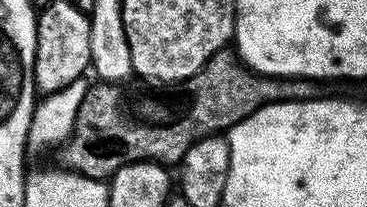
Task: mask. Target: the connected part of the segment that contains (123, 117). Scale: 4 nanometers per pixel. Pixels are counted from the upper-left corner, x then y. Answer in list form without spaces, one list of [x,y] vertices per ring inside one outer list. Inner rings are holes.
[[[232,49],[215,51],[213,55],[207,56],[206,62],[208,64],[201,71],[196,71],[193,75],[191,72],[181,83],[157,86],[152,99],[144,91],[123,91],[124,87],[119,82],[93,82],[88,88],[86,106],[82,113],[76,116],[76,125],[63,144],[63,166],[87,178],[108,181],[116,171],[131,163],[152,161],[163,165],[176,165],[181,162],[187,150],[200,139],[227,132],[229,127],[241,123],[267,103],[289,99],[315,99],[318,95],[317,84],[313,80],[295,77],[279,79],[248,70]]]

